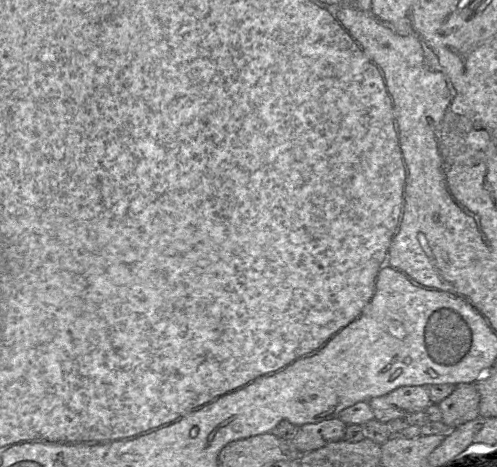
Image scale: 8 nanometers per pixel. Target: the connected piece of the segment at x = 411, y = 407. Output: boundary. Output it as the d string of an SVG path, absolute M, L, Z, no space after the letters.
M402 386L369 400L374 419L381 422L425 411L430 404L428 386Z

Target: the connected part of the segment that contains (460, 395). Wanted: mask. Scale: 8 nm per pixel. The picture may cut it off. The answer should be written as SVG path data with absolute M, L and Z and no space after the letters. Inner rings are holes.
M460 383L438 404L442 422L453 429L479 416L479 393L476 383Z

